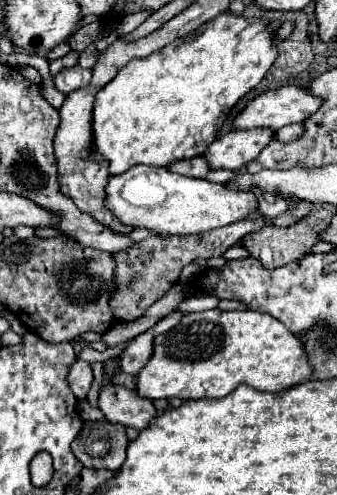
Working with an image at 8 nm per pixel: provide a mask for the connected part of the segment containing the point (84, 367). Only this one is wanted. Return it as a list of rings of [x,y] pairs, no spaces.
[[[75,361],[75,365],[71,367],[69,371],[69,377],[67,377],[69,385],[71,385],[71,391],[75,393],[77,399],[83,399],[87,397],[87,391],[93,383],[93,371],[91,371],[91,365],[87,361]]]

